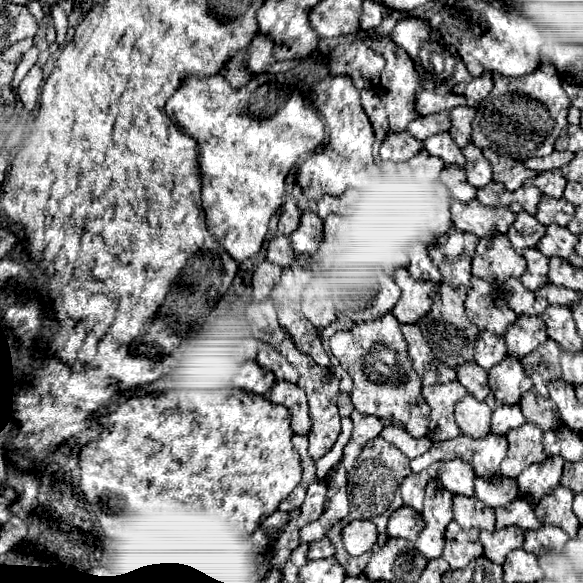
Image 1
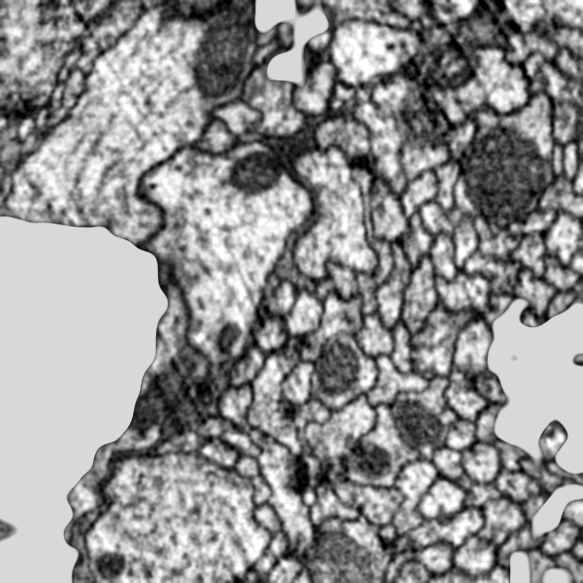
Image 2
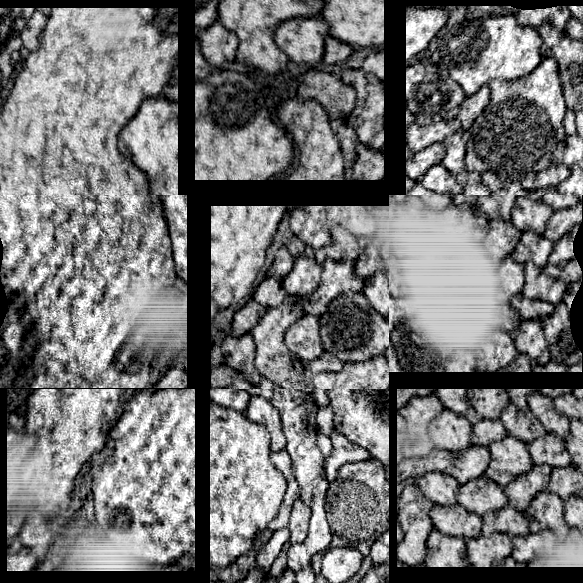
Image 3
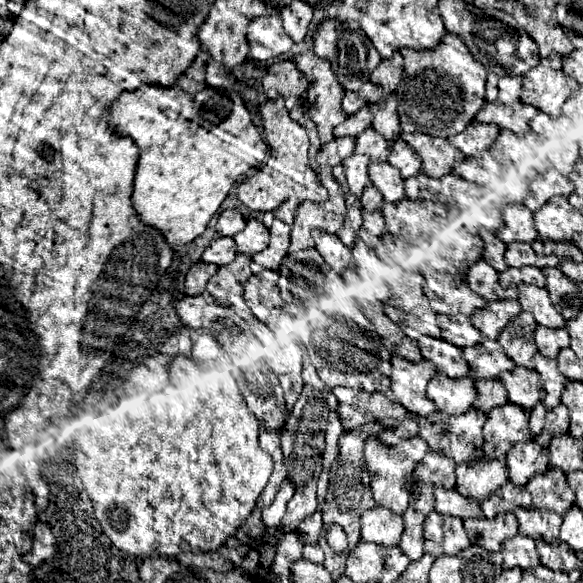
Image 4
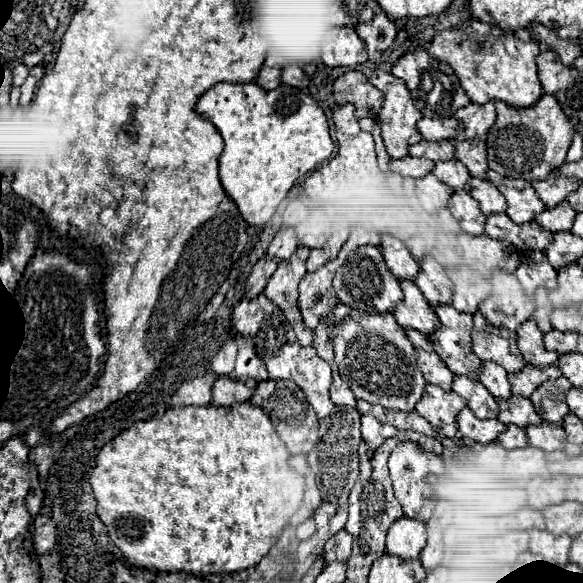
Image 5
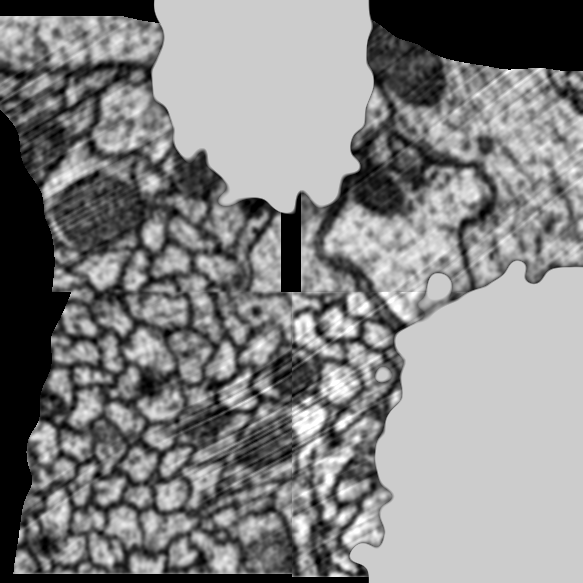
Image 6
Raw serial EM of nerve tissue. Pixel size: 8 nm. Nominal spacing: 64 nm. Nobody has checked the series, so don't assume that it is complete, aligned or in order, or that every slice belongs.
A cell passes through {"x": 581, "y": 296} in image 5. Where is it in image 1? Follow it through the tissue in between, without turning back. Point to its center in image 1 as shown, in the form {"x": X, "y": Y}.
{"x": 560, "y": 242}

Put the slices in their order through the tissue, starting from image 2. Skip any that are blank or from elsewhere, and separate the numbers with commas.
2, 3, 1, 6, 4, 5

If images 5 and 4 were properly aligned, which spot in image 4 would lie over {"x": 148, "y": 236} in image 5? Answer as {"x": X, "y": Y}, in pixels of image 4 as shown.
{"x": 65, "y": 253}

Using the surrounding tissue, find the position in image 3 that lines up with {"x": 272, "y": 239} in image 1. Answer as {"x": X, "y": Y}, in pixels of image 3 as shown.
{"x": 261, "y": 283}

